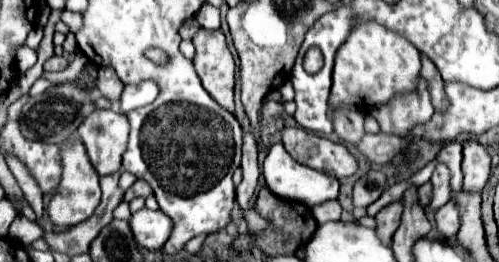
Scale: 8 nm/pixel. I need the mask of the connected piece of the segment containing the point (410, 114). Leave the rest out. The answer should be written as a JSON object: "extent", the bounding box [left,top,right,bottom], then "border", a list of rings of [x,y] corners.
{"extent":[370,80,434,136],"border":[[[418,80],[418,90],[412,94],[400,94],[390,104],[374,108],[370,112],[384,134],[394,136],[408,136],[418,124],[430,122],[434,108],[430,102],[430,94],[426,88],[426,80]]]}

